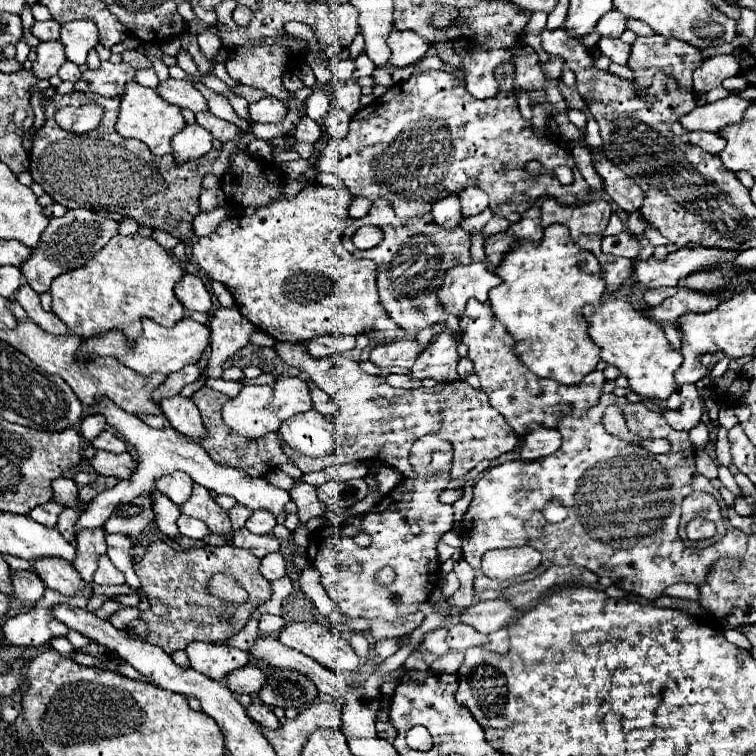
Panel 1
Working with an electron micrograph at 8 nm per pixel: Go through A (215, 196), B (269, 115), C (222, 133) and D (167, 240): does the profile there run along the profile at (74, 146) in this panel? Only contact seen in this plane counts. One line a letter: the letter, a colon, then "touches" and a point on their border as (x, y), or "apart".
A: touches (198, 201)
B: touches (272, 122)
C: touches (232, 138)
D: touches (169, 233)

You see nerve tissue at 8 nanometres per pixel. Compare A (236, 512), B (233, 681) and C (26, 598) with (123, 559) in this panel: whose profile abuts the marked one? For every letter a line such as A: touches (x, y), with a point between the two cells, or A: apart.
A: apart
B: apart
C: apart

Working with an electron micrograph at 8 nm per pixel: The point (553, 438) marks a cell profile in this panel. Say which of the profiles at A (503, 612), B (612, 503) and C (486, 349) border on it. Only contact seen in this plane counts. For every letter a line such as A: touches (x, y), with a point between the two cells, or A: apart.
A: apart
B: touches (548, 454)
C: touches (537, 423)

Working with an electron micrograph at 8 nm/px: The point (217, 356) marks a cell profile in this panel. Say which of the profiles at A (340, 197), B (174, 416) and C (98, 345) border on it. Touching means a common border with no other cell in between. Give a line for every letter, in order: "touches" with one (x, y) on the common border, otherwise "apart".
A: touches (244, 316)
B: apart
C: touches (210, 333)

